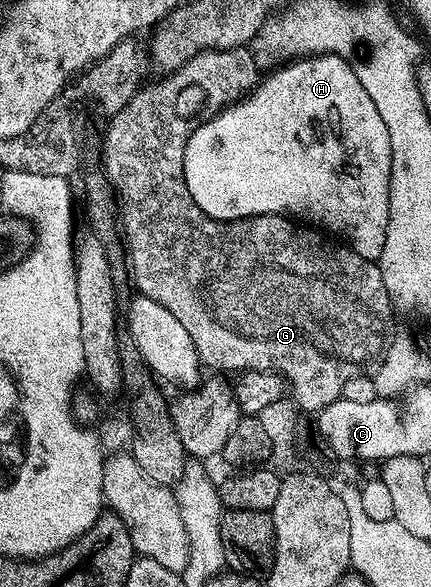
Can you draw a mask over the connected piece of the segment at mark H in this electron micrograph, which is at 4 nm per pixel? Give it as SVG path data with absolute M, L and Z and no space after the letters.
M315 54L293 59L269 71L272 72L265 79L263 76L247 97L233 102L220 110L217 115L205 118L200 124L202 127L201 131L196 131L195 137L191 138L192 147L188 147L188 161L186 164L188 167L188 187L192 187L192 196L199 199L200 206L204 207L204 211L209 211L209 216L212 219L224 218L225 215L241 215L244 219L246 217L254 217L255 215L286 215L293 220L299 221L301 224L311 225L329 236L339 237L347 246L352 248L354 253L358 253L358 257L379 261L382 257L382 248L386 245L386 225L388 224L388 214L390 213L390 161L392 160L392 150L390 149L390 133L386 133L386 124L383 123L382 116L378 113L378 105L374 105L374 101L370 101L370 93L366 93L366 89L362 89L362 81L358 81L358 77L349 63L335 54Z

